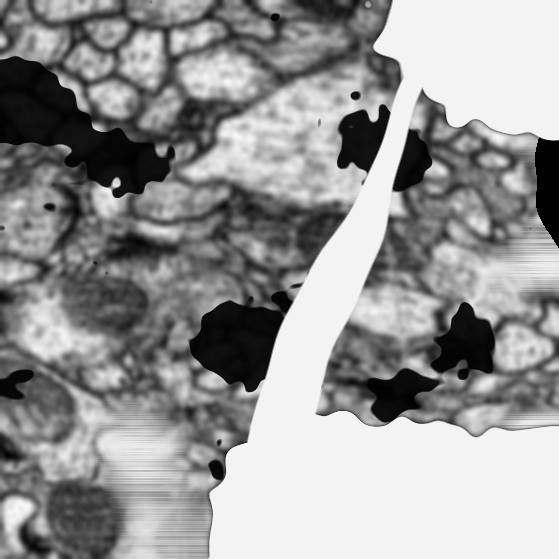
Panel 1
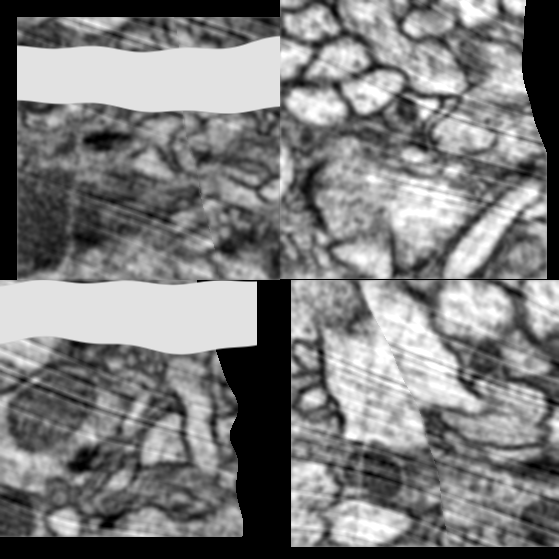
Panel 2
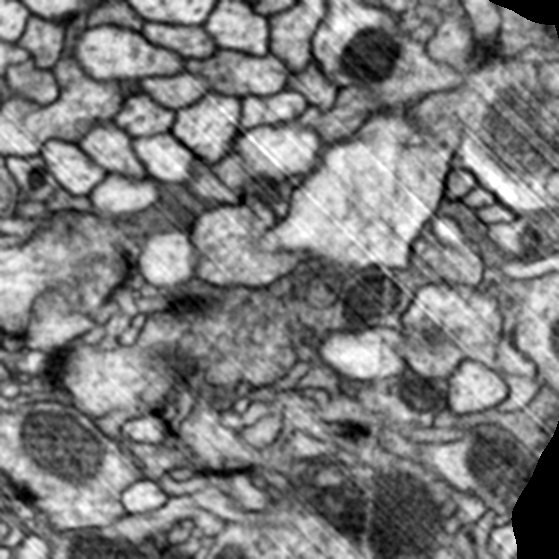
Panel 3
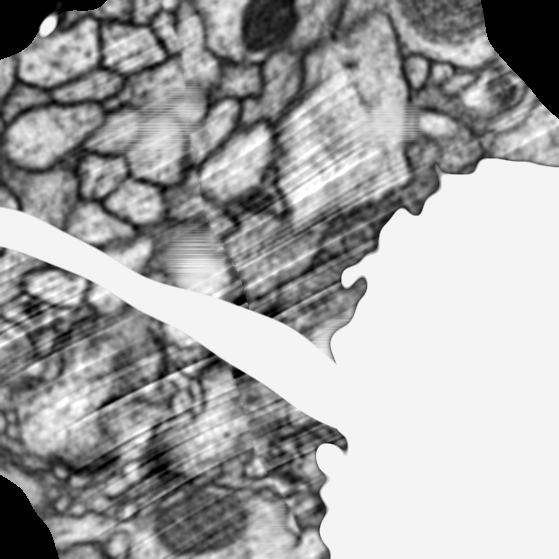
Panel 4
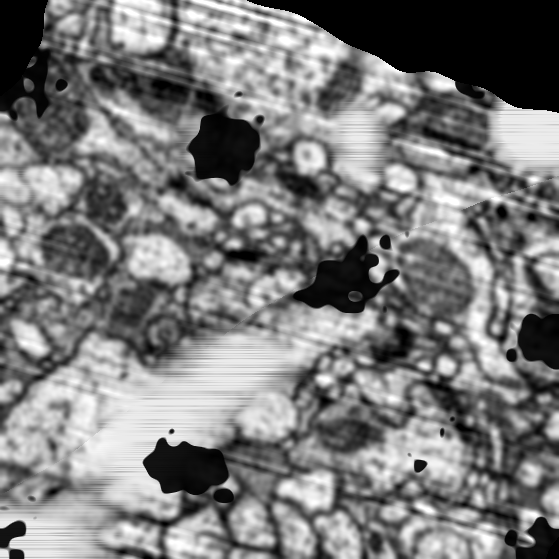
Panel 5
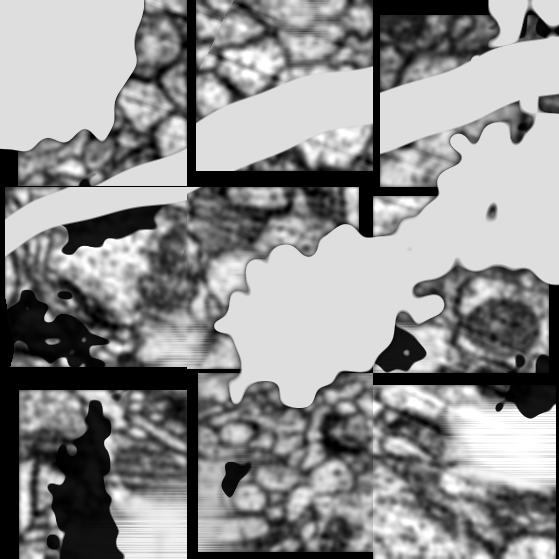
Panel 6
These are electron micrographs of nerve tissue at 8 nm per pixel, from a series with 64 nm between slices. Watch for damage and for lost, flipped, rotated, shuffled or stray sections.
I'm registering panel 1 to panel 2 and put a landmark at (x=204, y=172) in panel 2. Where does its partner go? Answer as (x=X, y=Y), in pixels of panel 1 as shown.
(x=188, y=429)

